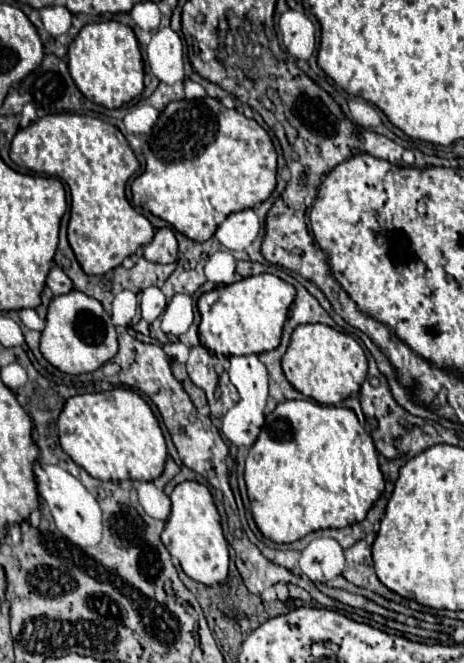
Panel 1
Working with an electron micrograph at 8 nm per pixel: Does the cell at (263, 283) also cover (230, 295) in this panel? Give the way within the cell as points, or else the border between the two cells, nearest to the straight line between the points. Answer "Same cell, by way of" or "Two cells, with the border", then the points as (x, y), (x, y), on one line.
Same cell, by way of (251, 294), (241, 298)

